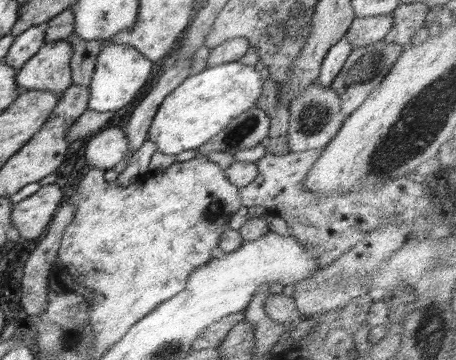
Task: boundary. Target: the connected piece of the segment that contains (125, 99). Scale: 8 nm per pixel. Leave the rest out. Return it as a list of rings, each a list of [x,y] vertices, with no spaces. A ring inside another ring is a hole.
[[[121,44],[102,45],[95,59],[94,73],[88,89],[88,108],[95,112],[117,111],[145,91],[145,84],[151,76],[153,61],[143,56],[136,48]]]

